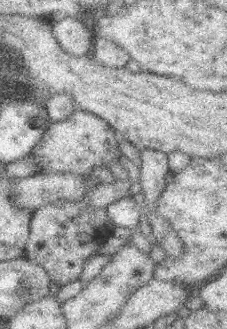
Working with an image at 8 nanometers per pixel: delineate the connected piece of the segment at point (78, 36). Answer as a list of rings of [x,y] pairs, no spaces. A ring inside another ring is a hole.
[[[67,17],[59,23],[55,22],[53,35],[63,51],[73,57],[81,57],[81,55],[88,54],[87,51],[90,53],[92,50],[94,35],[91,35],[91,29],[85,27],[75,17]]]

